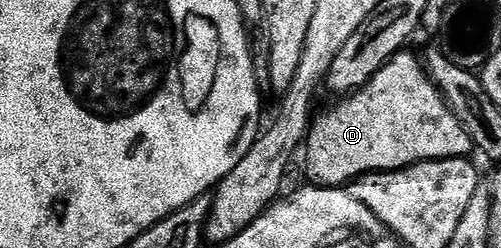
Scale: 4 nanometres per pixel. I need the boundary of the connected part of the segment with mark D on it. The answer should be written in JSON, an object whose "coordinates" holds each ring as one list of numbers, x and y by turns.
{"coordinates":[[409,54,387,61,366,87,344,96,330,111,322,115,320,112,312,120,303,144,310,184,345,187,361,175,399,171,429,159,463,159,474,154,473,139,467,129,463,129,433,84,422,60]]}

